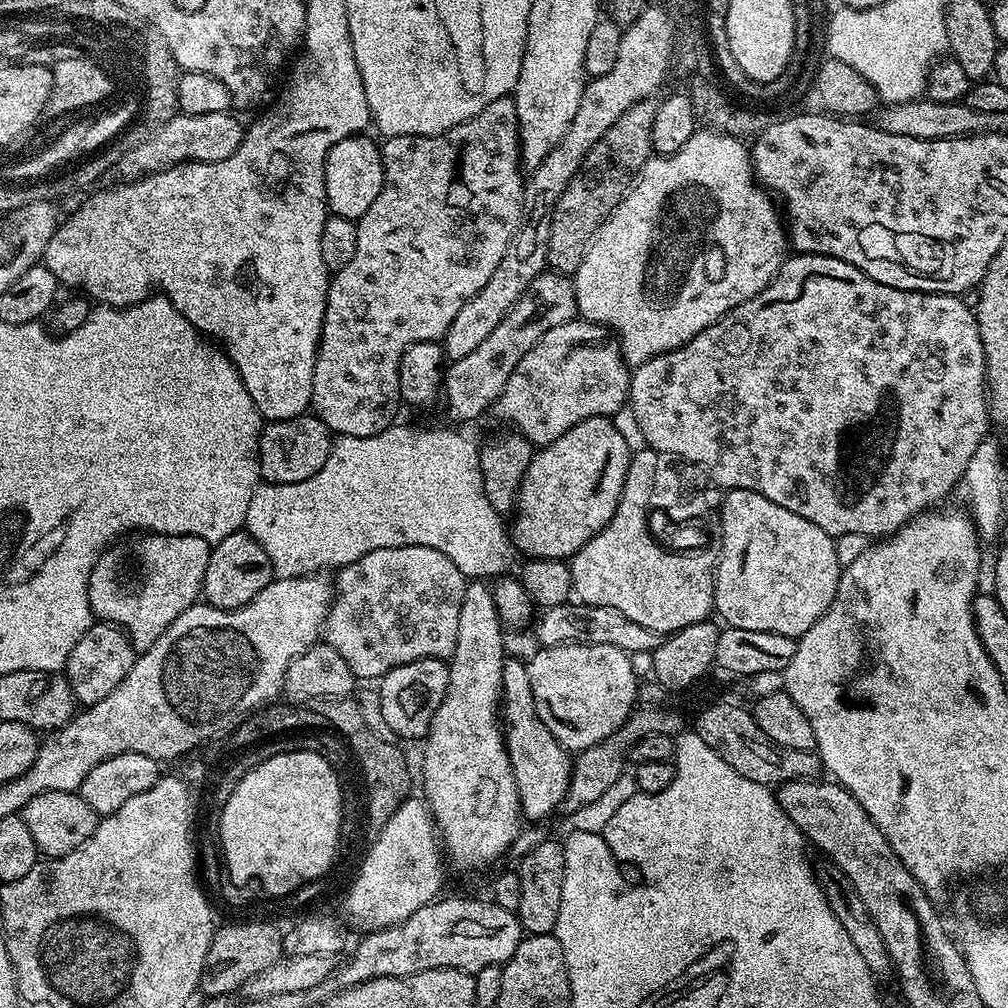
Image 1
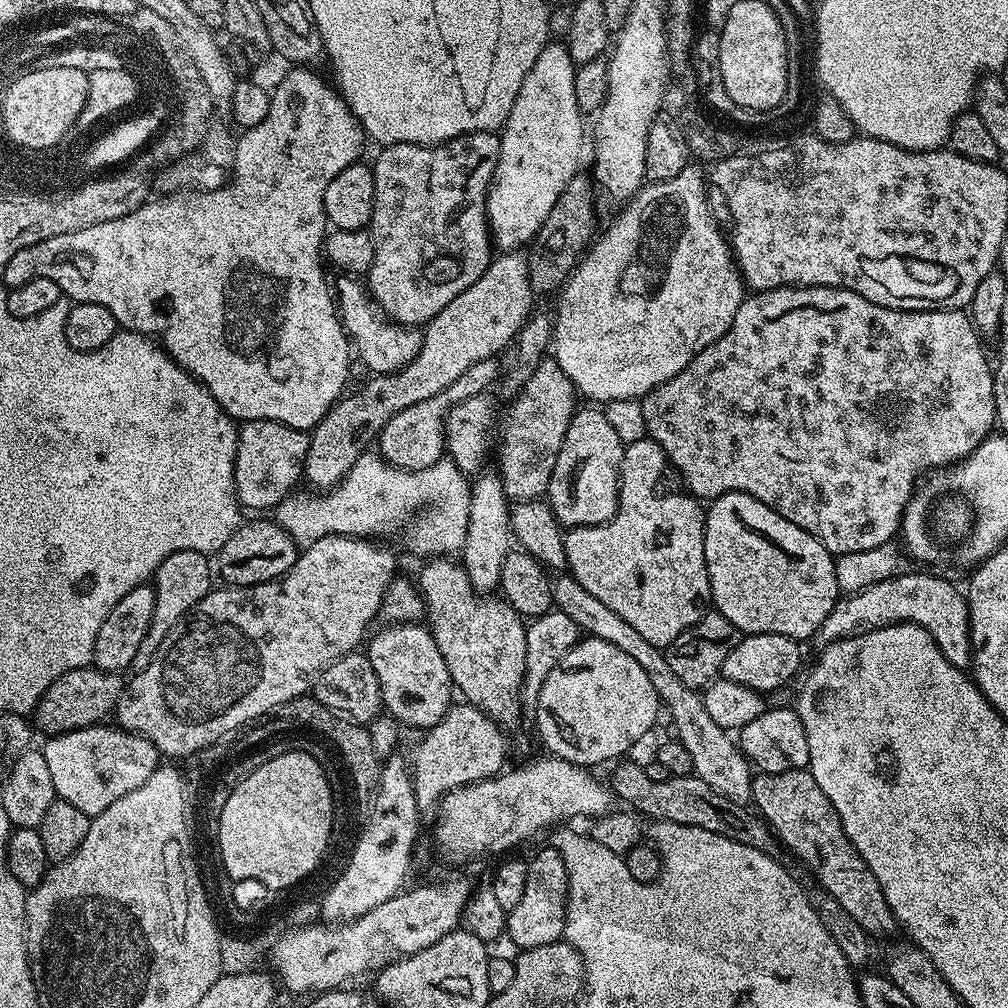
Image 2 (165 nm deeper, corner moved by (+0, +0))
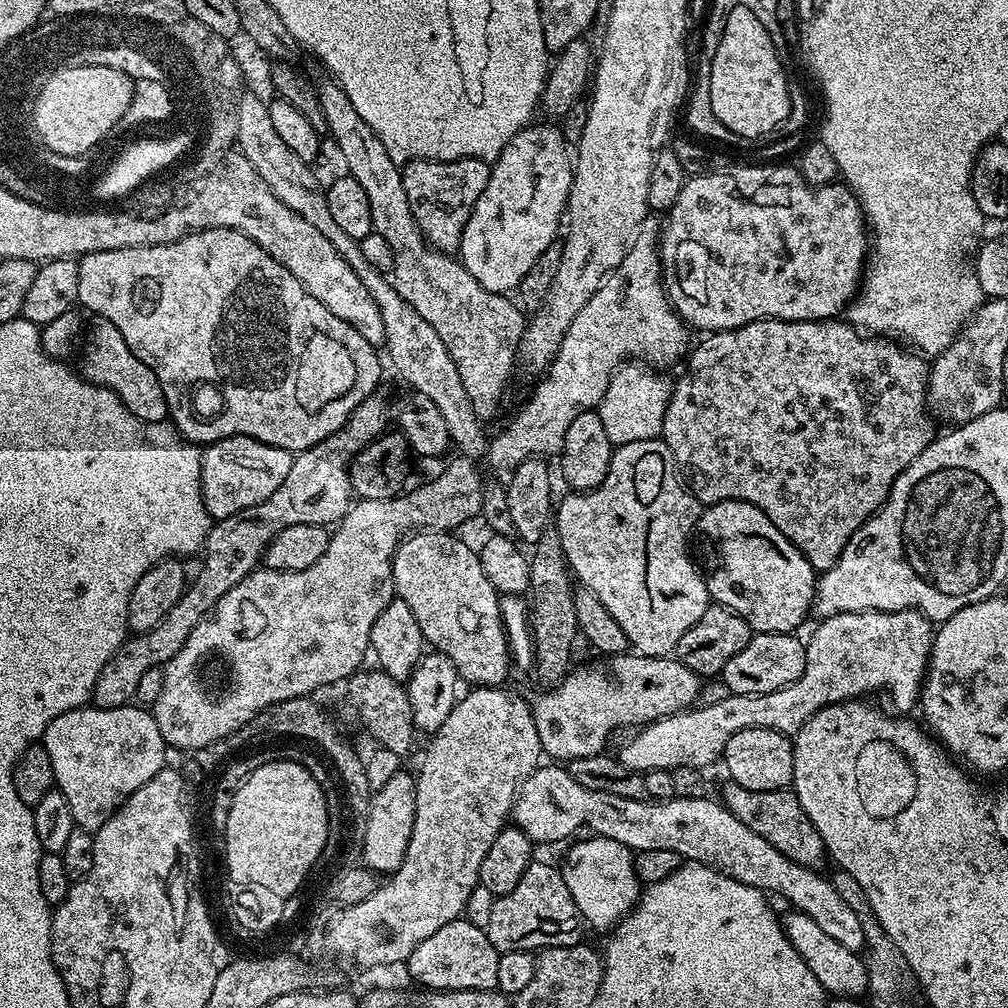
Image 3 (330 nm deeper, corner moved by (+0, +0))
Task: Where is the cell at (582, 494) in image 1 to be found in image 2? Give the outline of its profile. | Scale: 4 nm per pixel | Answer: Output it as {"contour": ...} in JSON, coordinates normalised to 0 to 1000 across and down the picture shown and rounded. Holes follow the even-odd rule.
{"contour":[[[579,403],[567,414],[560,429],[560,438],[552,451],[550,470],[546,470],[542,499],[552,512],[552,517],[561,525],[584,524],[586,520],[600,520],[611,509],[615,498],[615,459],[619,453],[621,441],[605,424],[602,412],[594,404]]]}

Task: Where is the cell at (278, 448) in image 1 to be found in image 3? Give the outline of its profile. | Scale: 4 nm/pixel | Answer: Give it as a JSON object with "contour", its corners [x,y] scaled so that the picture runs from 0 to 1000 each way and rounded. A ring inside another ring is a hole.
{"contour":[[[229,433],[220,435],[205,441],[198,450],[198,493],[206,511],[217,518],[228,514],[228,510],[236,510],[236,506],[244,506],[248,502],[256,502],[280,482],[284,470],[288,470],[291,449],[280,446],[276,442],[268,442],[264,438],[256,438],[247,433]]]}

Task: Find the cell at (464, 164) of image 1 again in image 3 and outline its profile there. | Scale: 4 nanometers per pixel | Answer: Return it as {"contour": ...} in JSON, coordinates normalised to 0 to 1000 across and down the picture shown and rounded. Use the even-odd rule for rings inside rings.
{"contour":[[[474,157],[457,159],[406,159],[399,174],[407,208],[417,225],[417,231],[437,250],[451,251],[456,244],[458,228],[478,192],[488,168],[485,160]]]}

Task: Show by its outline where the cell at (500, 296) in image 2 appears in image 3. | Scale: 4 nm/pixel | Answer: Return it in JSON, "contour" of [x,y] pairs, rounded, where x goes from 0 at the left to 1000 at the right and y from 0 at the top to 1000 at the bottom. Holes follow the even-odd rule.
{"contour":[[[377,391],[364,393],[331,431],[327,431],[319,438],[308,442],[304,447],[291,451],[288,470],[284,470],[280,482],[276,482],[276,486],[272,486],[272,490],[268,490],[268,494],[264,494],[264,498],[260,498],[256,502],[248,502],[244,506],[236,506],[236,510],[228,510],[228,514],[211,519],[200,545],[202,564],[195,569],[194,576],[191,579],[189,576],[186,580],[184,587],[177,593],[177,597],[171,600],[171,604],[165,608],[161,617],[157,617],[157,621],[153,621],[147,627],[128,630],[124,634],[119,644],[107,654],[105,661],[101,661],[95,680],[91,682],[90,697],[97,702],[119,702],[122,698],[128,697],[135,689],[135,682],[140,676],[141,669],[145,665],[153,665],[166,659],[169,653],[173,653],[173,649],[177,649],[177,645],[181,645],[181,637],[185,637],[190,622],[205,612],[211,601],[220,593],[220,589],[227,587],[236,577],[240,577],[240,573],[244,573],[249,567],[254,566],[263,545],[266,544],[266,539],[281,524],[293,520],[319,520],[322,522],[336,520],[337,515],[344,510],[351,496],[349,479],[345,473],[345,461],[349,459],[349,453],[365,443],[374,433],[386,424],[386,421],[387,409],[385,413],[384,399],[377,394]]]}

